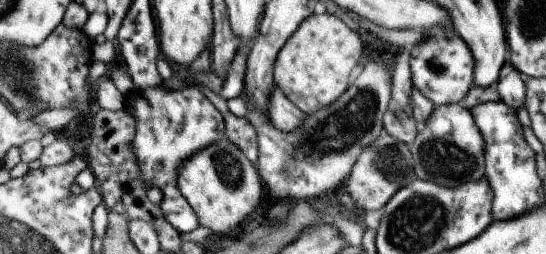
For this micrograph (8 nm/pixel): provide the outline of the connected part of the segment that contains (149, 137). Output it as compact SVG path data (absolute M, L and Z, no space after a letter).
M165 84L143 90L143 94L128 95L127 110L135 117L136 135L132 142L139 168L142 170L144 185L147 190L158 188L162 194L159 206L162 208L167 220L180 232L191 232L197 230L200 218L194 211L187 197L182 193L179 184L179 175L182 167L199 151L209 148L218 143L226 136L226 120L223 114L213 106L213 102L195 87L183 87L183 90L167 88Z

